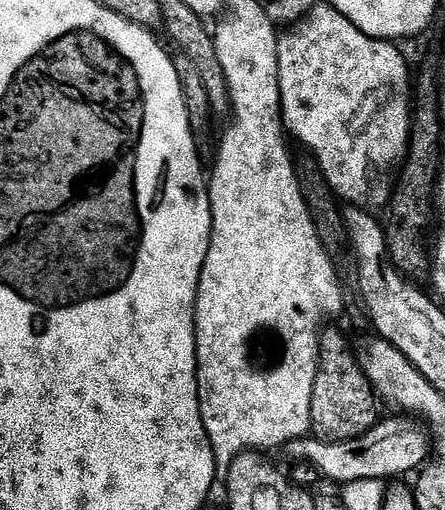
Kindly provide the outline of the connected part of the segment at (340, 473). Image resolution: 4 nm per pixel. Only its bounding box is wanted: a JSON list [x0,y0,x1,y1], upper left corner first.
[283,416,429,484]

